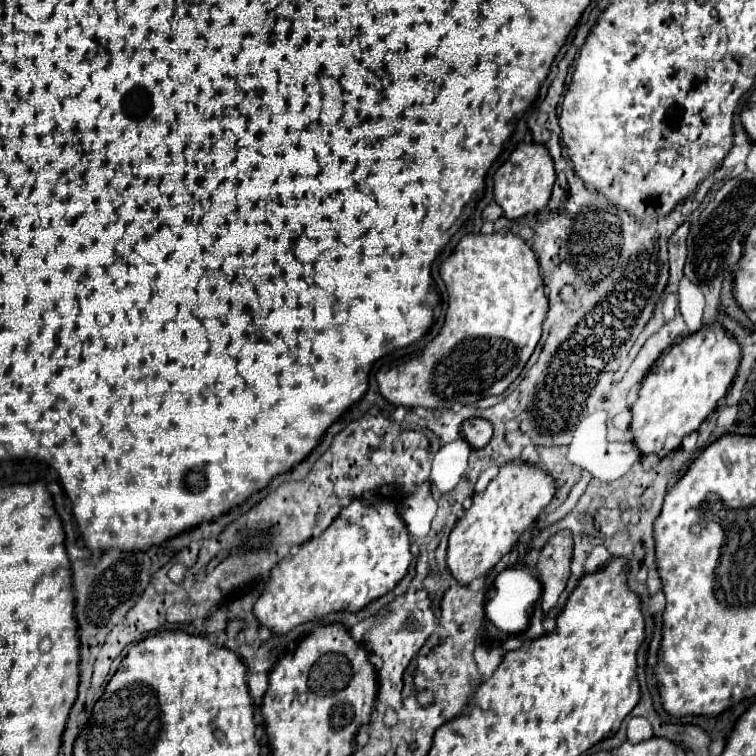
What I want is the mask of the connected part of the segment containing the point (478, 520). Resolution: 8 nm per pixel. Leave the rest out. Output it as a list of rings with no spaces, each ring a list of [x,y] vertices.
[[[519,460],[499,468],[499,474],[489,482],[489,486],[483,492],[473,494],[471,508],[451,530],[447,548],[447,570],[451,576],[459,584],[469,586],[475,578],[489,574],[493,566],[513,548],[519,536],[533,526],[539,512],[553,496],[555,482],[541,468],[519,464]]]

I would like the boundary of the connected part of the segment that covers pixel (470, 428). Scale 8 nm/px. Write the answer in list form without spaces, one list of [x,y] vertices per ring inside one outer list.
[[[469,418],[469,420],[465,420],[461,430],[463,430],[463,436],[465,436],[465,440],[469,442],[471,448],[487,446],[491,436],[493,436],[491,422],[487,422],[483,418]]]

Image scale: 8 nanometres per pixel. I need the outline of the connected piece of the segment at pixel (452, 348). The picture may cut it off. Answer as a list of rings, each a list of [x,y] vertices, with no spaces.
[[[503,230],[503,234],[467,234],[441,264],[439,274],[449,294],[449,310],[439,336],[425,346],[421,356],[405,358],[405,362],[399,360],[393,366],[381,368],[375,376],[381,394],[393,406],[455,408],[473,404],[491,394],[503,394],[521,374],[541,338],[541,324],[547,316],[545,290],[537,256],[521,236],[511,230]]]

